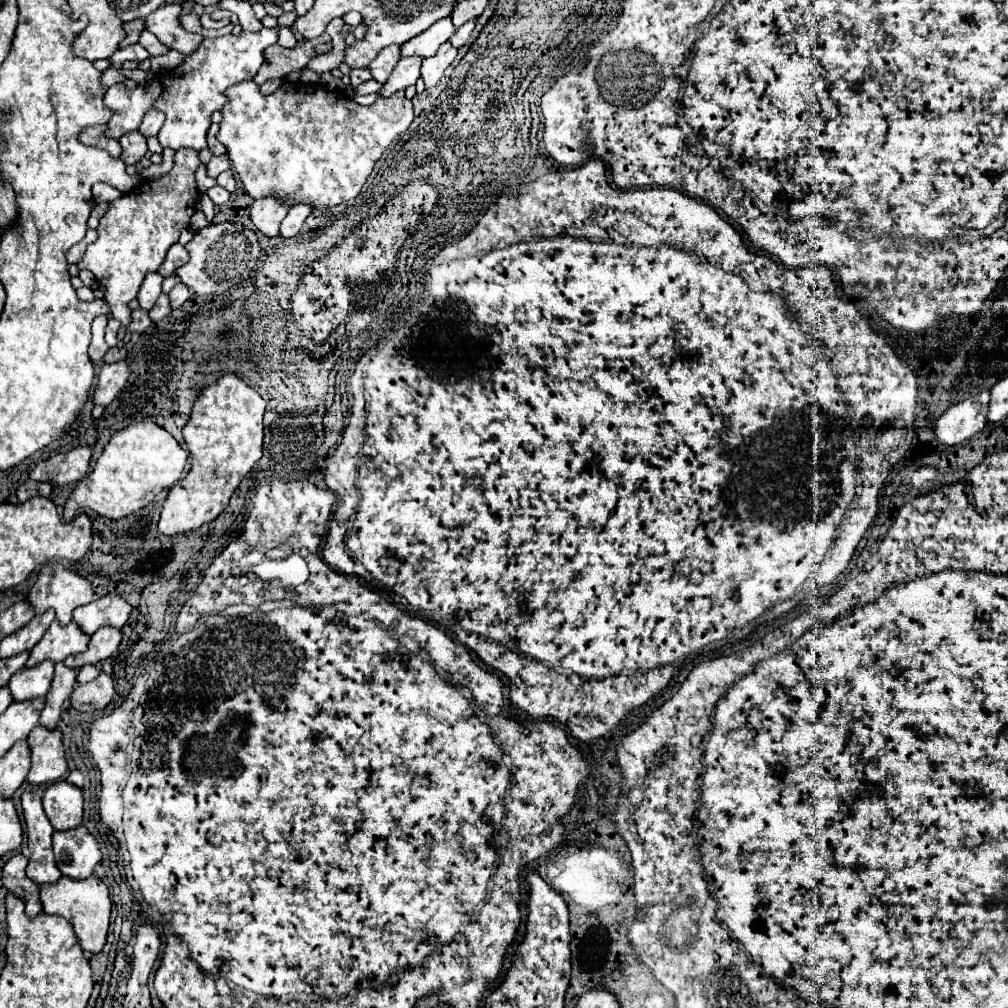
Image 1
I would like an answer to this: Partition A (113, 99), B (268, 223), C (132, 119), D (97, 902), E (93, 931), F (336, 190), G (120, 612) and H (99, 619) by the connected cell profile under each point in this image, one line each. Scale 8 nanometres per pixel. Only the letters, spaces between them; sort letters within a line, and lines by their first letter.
A C
B
D E
F
G H

